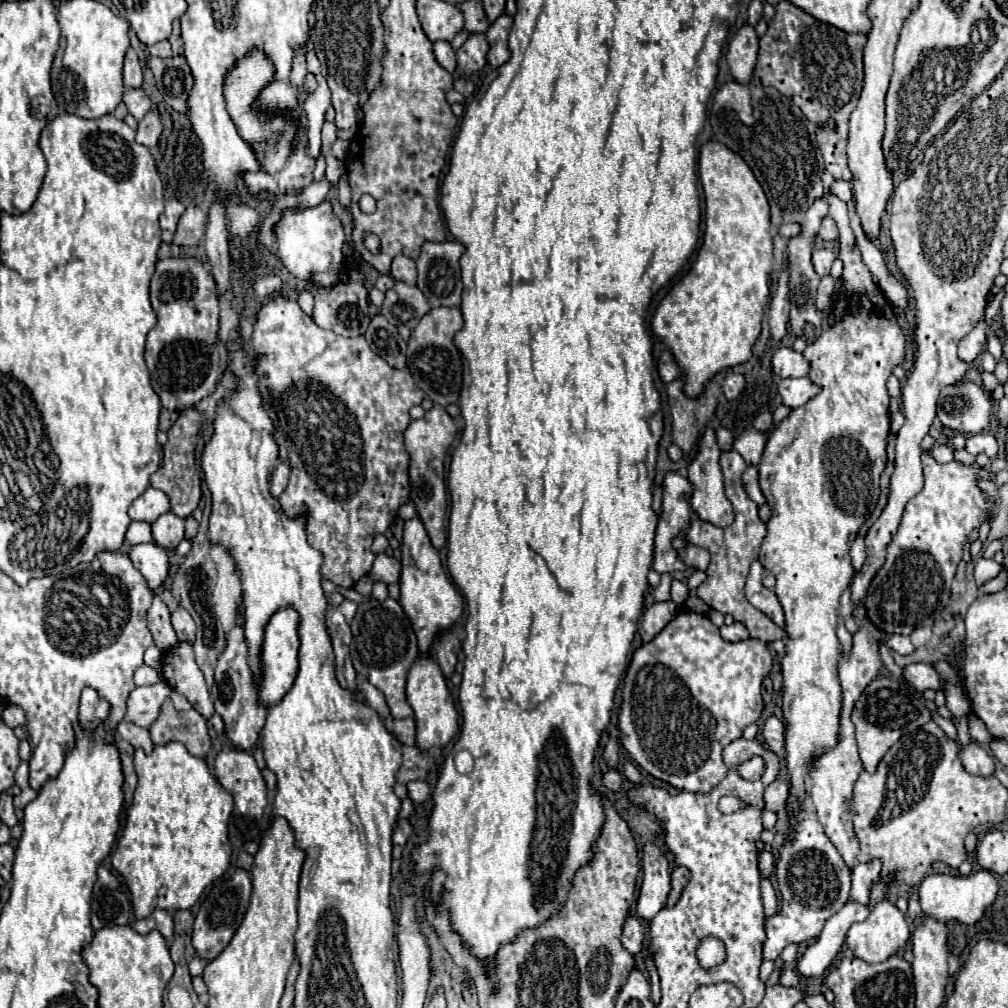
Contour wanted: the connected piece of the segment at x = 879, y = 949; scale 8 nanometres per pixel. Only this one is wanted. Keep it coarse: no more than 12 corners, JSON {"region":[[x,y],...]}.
{"region":[[888,899],[850,927],[858,959],[878,963],[910,939],[904,913]]}

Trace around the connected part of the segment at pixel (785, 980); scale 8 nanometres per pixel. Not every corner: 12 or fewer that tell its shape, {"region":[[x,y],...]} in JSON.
{"region":[[782,969],[778,983],[784,987],[804,987],[798,973]]}

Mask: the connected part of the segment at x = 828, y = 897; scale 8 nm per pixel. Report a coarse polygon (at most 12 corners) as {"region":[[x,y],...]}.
{"region":[[798,813],[776,861],[782,909],[764,959],[820,935],[850,869],[816,815]]}

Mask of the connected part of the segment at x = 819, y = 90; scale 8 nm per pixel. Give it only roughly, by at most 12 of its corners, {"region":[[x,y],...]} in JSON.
{"region":[[790,1],[760,39],[756,77],[816,129],[834,179],[852,179],[848,119],[866,35]]}

